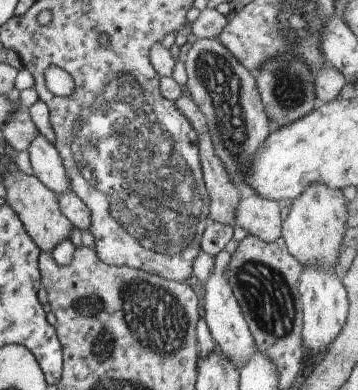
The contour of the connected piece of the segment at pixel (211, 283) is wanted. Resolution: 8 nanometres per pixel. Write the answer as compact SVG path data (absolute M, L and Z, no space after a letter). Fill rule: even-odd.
M225 250L217 252L216 256L213 256L214 265L212 272L210 272L210 276L206 278L206 282L203 285L204 318L217 350L220 351L224 358L228 358L234 364L234 368L239 371L240 368L246 366L250 356L256 354L257 348L256 344L254 344L254 338L252 338L252 334L250 334L250 330L248 330L246 321L242 316L239 304L236 302L232 290L230 290L228 279L224 276L230 257L231 255Z

